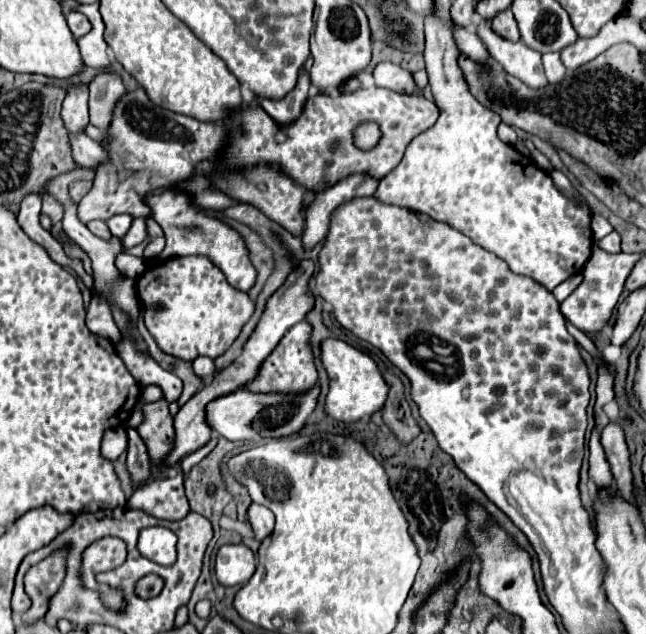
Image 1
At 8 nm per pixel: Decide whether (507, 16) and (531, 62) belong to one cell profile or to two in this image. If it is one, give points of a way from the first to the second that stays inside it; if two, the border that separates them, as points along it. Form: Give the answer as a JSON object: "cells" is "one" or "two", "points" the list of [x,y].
{"cells":"two","points":[[490,23],[490,27],[499,36],[501,36],[502,39],[510,40],[511,42],[520,41]]}

